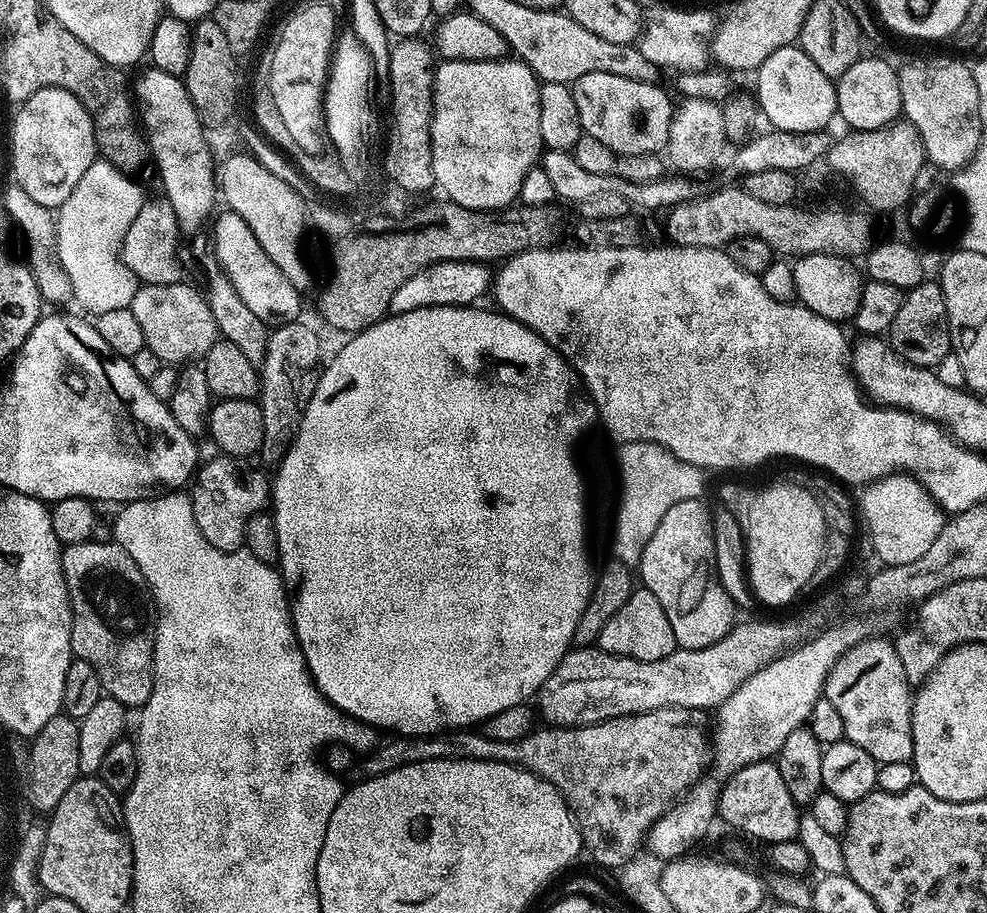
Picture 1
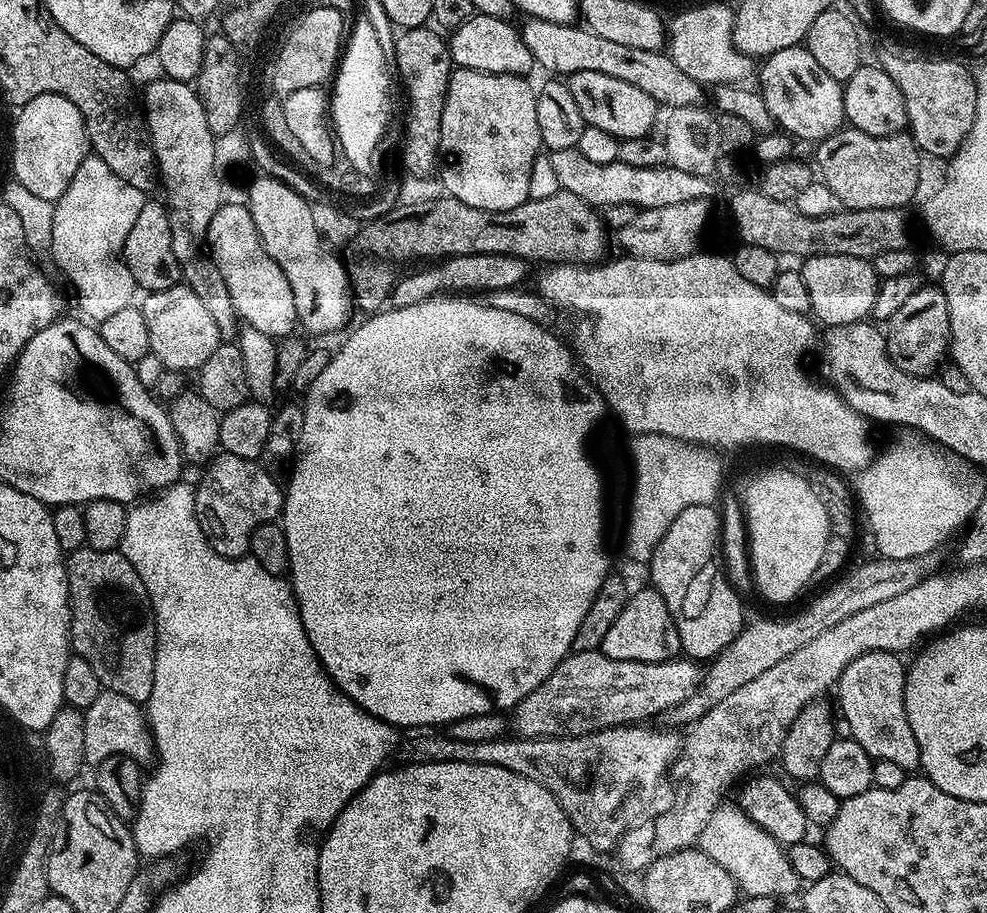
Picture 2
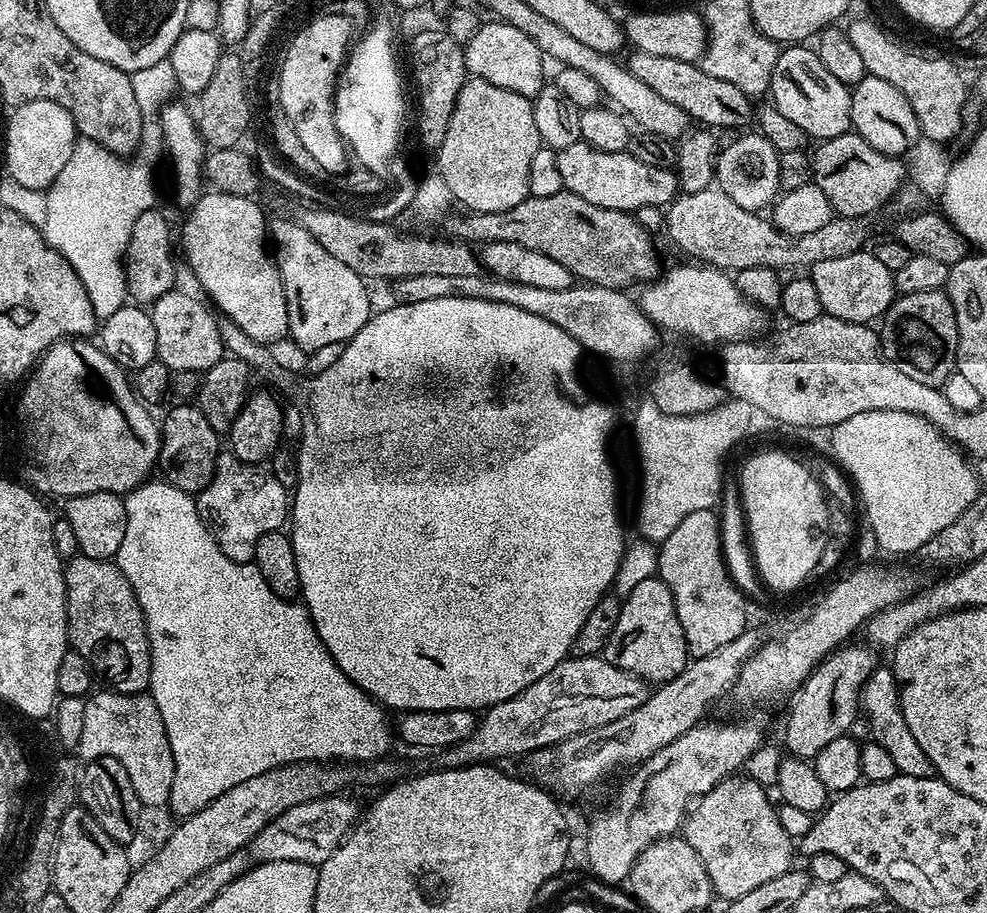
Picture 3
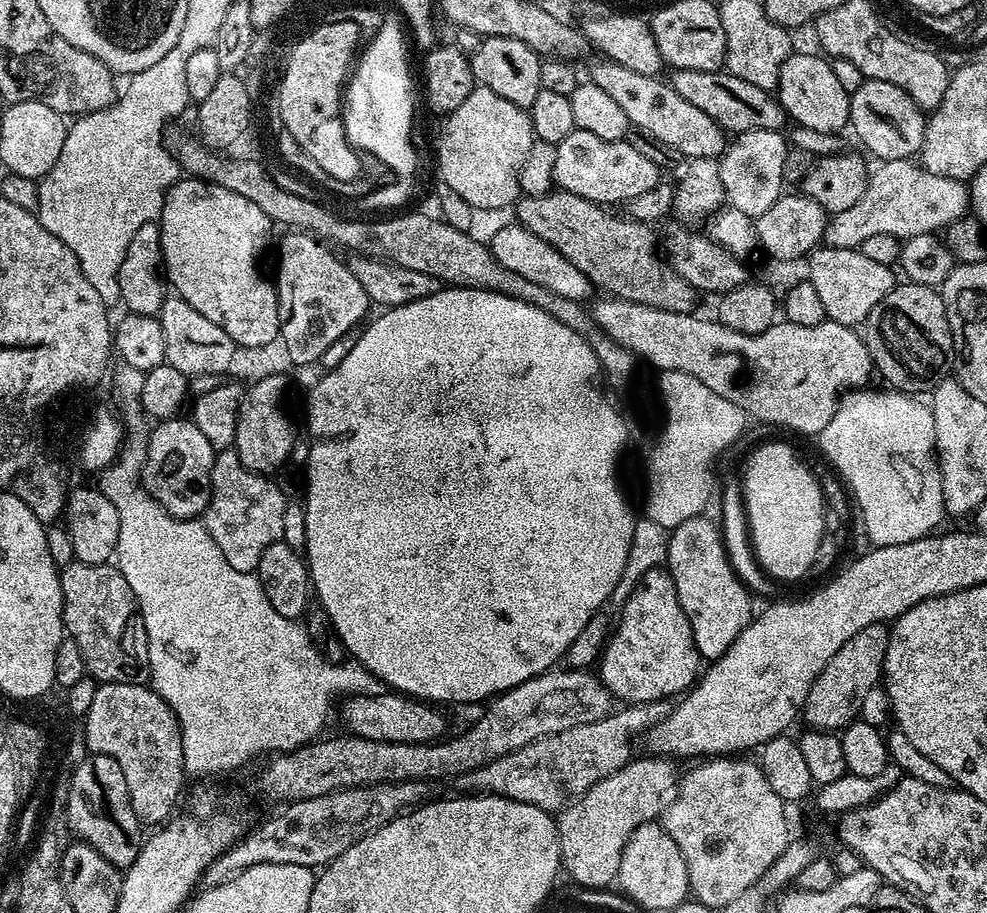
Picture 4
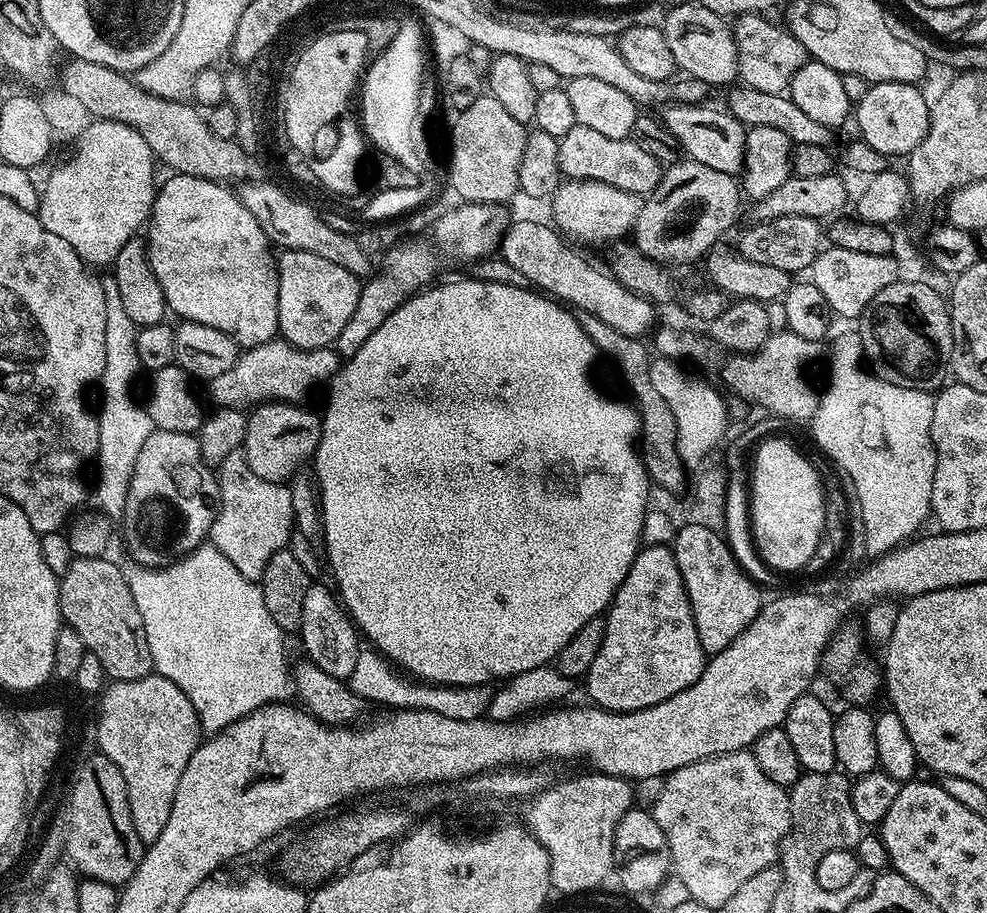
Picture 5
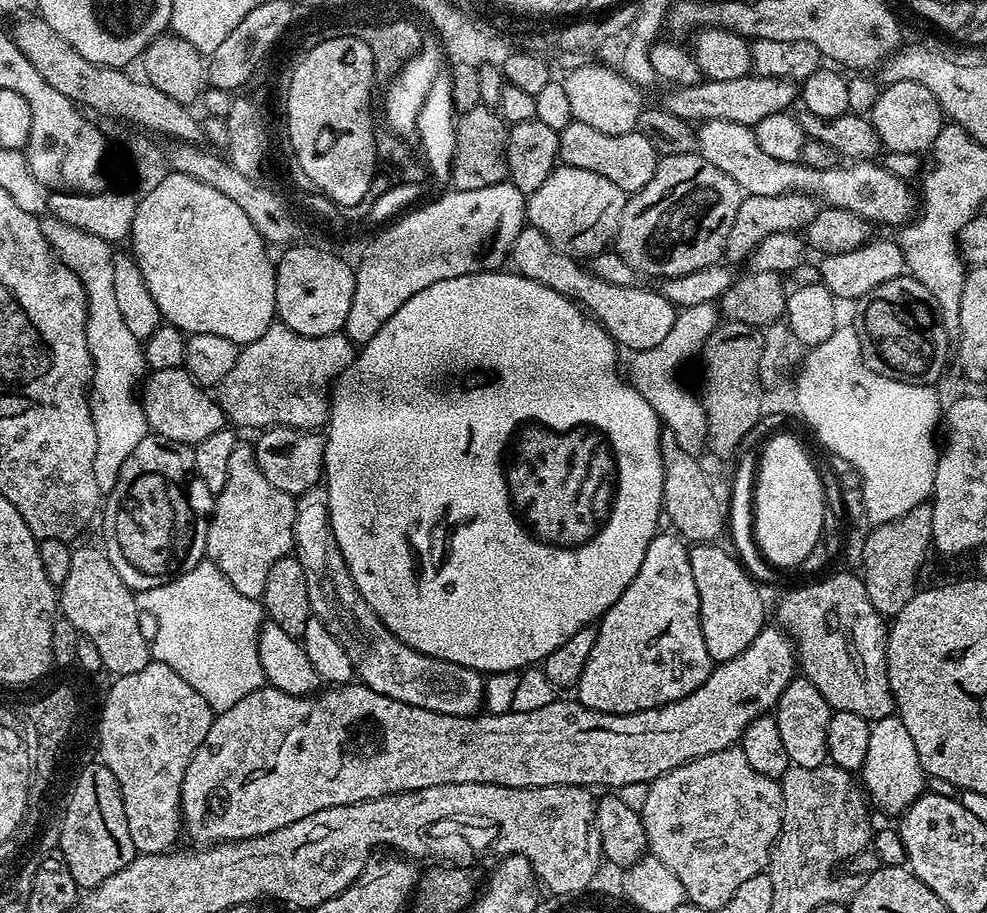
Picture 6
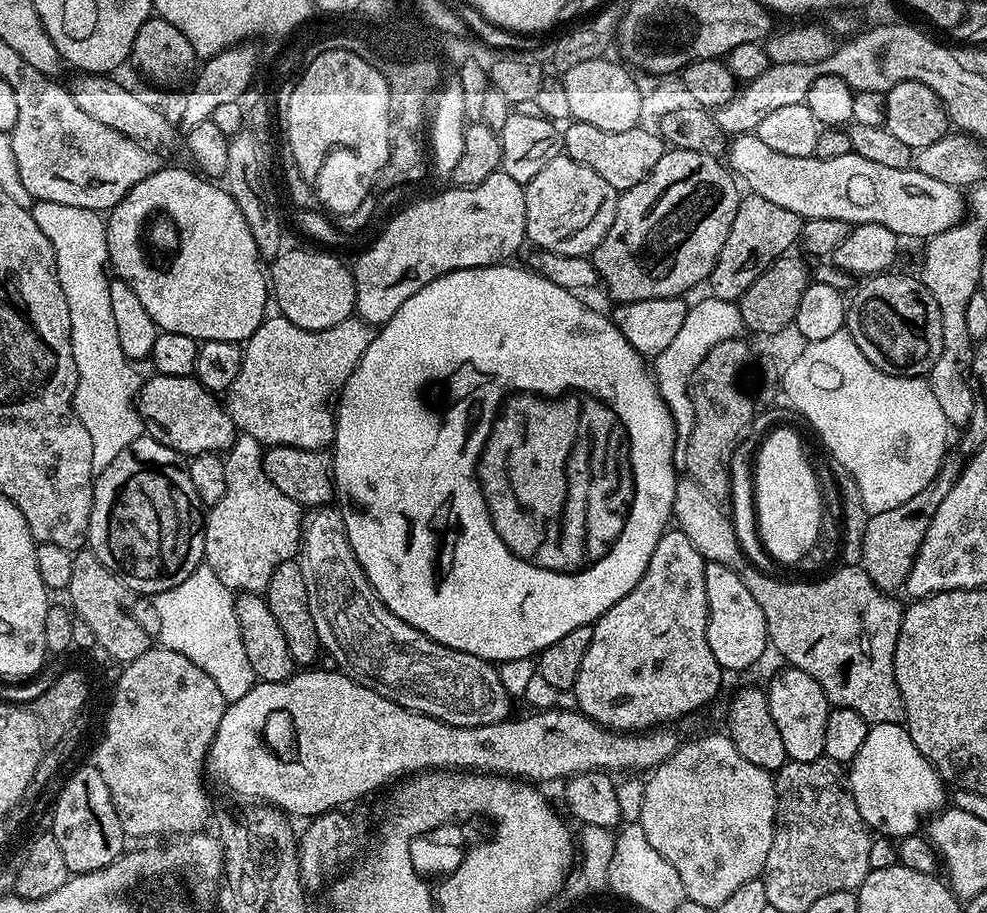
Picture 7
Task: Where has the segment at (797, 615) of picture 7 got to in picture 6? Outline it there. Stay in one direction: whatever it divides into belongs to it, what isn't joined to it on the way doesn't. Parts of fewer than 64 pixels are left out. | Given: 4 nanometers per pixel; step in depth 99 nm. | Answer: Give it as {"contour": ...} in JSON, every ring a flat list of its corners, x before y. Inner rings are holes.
{"contour":[[669,428,660,429,660,453,662,458,662,494,664,495,664,506,662,509,666,520,673,524,671,527,685,541,697,544,706,544,719,541,720,535,726,532,726,512,720,509,720,500,704,473,704,468,697,457,682,450,678,438],[836,572,817,584,792,588,776,604,775,623,794,641,803,679,820,691,837,712,858,714,870,722,893,715,894,694,888,677,888,624,874,610,859,575]]}

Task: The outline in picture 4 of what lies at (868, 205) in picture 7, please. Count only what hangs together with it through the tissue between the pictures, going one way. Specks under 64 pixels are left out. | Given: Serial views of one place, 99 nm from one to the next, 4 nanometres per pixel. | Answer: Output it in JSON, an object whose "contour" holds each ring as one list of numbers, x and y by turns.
{"contour":[[600,58,597,61,592,68,591,83,606,90,606,95,618,102,618,107,626,113,632,128,659,138,661,142,666,142,666,146,674,146,674,150,678,150,681,157,688,160,716,160,724,155,724,129,714,122,714,118,698,110,691,102,686,102,686,98,678,98,671,83,664,81,663,84,659,75,647,76,626,70,626,66,618,66,618,62,613,60]]}

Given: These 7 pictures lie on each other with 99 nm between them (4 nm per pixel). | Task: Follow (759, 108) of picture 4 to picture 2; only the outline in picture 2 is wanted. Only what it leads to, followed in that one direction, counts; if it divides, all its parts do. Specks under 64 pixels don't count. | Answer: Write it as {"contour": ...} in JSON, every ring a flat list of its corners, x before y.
{"contour":[[528,18,523,22,524,26,522,25,519,29,520,36,525,40,526,47,533,55,535,63,540,68,544,67,548,74,559,74,561,77,567,78,573,76,578,70,598,70,598,74,610,74,610,78,622,78,622,82,630,82,630,86,638,86,638,90,642,90,642,94,650,94,650,98,654,98,657,105,664,107,665,104,665,109,668,110,705,103,705,85,690,78,690,74,678,70,678,65,668,57,667,51,655,52,654,50,637,50,635,46,621,46,619,42,609,42,607,38,594,34,587,26,576,28,575,23,555,24,535,18]]}

